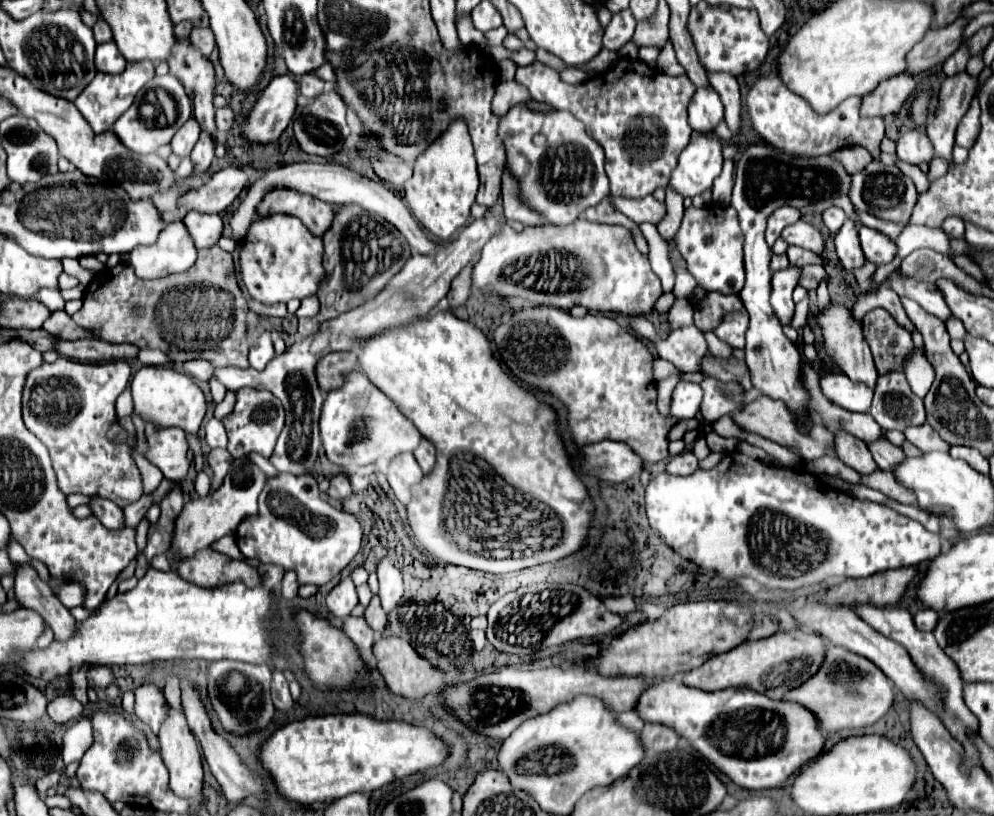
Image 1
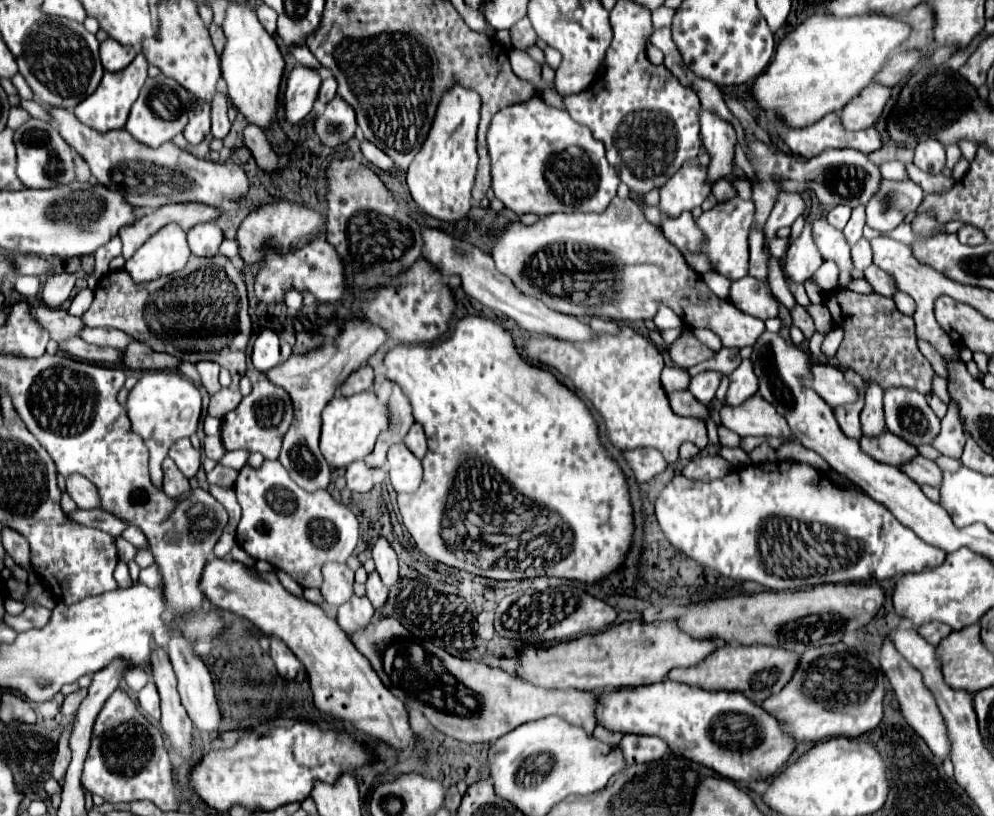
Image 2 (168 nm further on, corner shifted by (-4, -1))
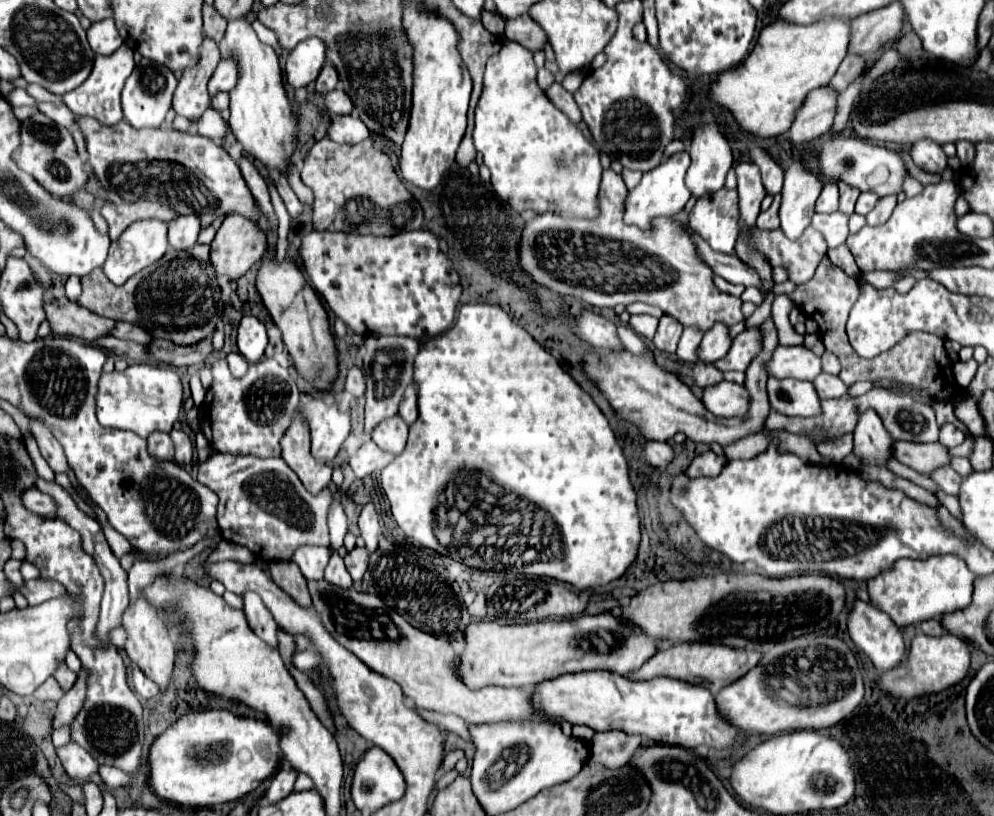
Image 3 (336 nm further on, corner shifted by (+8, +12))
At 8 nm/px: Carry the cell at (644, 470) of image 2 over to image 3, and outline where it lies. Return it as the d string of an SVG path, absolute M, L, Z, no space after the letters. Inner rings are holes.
M645 442L645 460L653 468L665 468L673 460L673 448L667 442Z

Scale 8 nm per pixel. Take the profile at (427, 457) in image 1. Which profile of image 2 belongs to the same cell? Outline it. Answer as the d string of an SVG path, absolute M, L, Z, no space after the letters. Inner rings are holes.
M415 421L409 429L409 433L405 435L405 445L413 451L413 455L417 455L419 459L423 459L423 455L427 453L427 439L423 433L423 427Z

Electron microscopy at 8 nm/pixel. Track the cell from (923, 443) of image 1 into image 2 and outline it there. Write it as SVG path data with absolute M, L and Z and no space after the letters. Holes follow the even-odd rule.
M955 401L949 403L947 415L941 419L941 433L937 435L933 447L947 457L961 459L961 453L965 447L965 433L959 423L959 405Z

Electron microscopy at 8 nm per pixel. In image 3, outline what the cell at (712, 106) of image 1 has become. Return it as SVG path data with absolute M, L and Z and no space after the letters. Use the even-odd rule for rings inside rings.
M703 124L695 130L691 148L691 166L685 184L695 198L713 194L723 188L725 176L733 164L731 148L717 124Z

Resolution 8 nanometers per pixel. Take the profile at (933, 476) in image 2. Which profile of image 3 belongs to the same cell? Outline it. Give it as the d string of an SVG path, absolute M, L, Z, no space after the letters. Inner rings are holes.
M939 466L935 468L931 474L927 474L943 492L947 494L957 494L959 484L961 484L961 476L951 468L951 466Z

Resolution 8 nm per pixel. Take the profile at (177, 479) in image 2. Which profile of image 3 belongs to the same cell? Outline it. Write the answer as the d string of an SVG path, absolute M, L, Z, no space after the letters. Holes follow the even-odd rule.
M153 432L147 438L147 448L149 448L151 458L155 458L159 462L173 460L173 442L171 442L169 434L165 434L165 432Z

